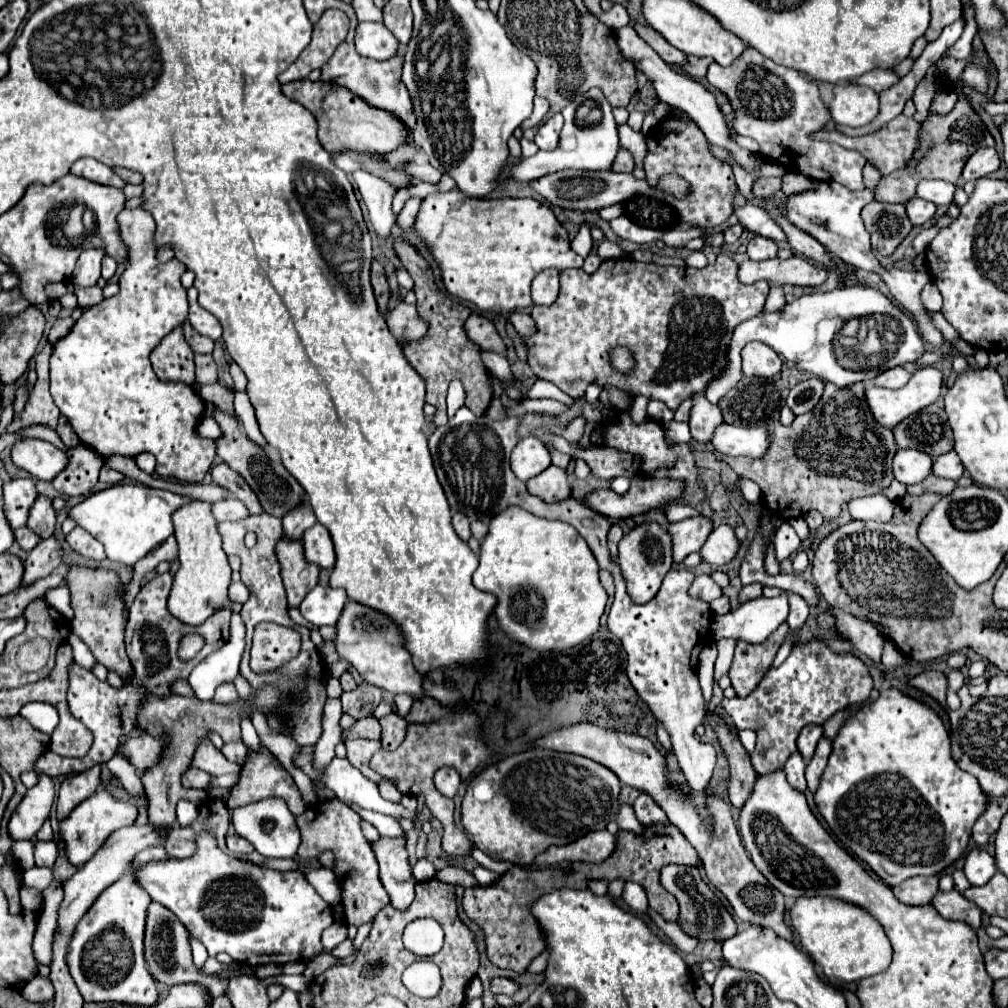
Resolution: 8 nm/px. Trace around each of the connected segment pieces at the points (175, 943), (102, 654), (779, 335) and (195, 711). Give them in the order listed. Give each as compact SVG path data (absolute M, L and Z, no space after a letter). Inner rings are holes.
M151 902L147 910L147 930L145 930L145 960L149 964L151 976L161 984L161 986L175 986L175 984L185 984L185 982L199 982L211 988L211 1002L215 996L223 995L228 987L229 979L227 977L210 977L201 974L197 966L193 964L191 958L191 946L189 946L189 936L185 926L173 912L169 912L165 906L159 902Z
M71 566L67 572L67 584L71 590L71 606L75 610L75 618L71 620L71 632L77 634L93 652L99 664L107 670L117 672L123 680L129 678L133 666L125 654L123 632L125 632L125 614L123 602L119 600L119 580L113 572L107 570L91 570L81 566Z
M853 286L837 288L825 294L815 292L785 304L783 310L775 314L759 314L749 318L733 330L727 364L705 388L705 396L713 404L717 404L721 396L725 396L725 392L729 392L741 380L741 350L751 340L767 342L767 346L771 346L779 356L797 364L797 368L841 388L853 382L873 380L881 372L895 366L915 364L925 354L925 342L921 340L913 318L903 308L895 306L879 288ZM851 320L857 320L857 326L845 334Z
M147 694L137 714L137 724L139 728L145 728L149 734L153 734L159 740L163 740L165 734L171 738L171 742L163 742L165 756L161 756L161 760L153 768L149 768L149 772L141 774L141 782L149 798L149 822L157 828L169 828L175 822L175 806L179 800L189 800L189 802L199 802L199 804L207 800L207 792L191 792L181 786L181 774L191 764L199 738L205 738L207 730L211 728L219 732L225 742L241 740L237 708L219 706L215 702L201 702L197 698L185 698L177 694L171 694L169 698L157 698L157 696ZM221 720L229 720L229 722L221 722Z

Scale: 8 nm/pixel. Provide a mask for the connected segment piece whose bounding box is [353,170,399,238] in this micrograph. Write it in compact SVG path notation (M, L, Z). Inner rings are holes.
M365 170L353 172L353 180L357 182L357 188L367 204L373 230L379 238L387 238L395 222L395 214L391 212L391 200L395 192L399 192L399 188L393 188L393 184L379 180L379 176L373 176Z

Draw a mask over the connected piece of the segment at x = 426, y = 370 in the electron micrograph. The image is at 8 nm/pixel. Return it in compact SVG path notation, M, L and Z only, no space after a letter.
M395 238L393 250L415 282L413 292L417 294L417 314L429 324L429 332L421 340L403 344L405 358L427 380L427 402L433 404L437 410L443 410L447 386L451 380L457 378L457 380L461 380L466 391L465 406L475 416L483 416L491 404L493 388L491 388L491 376L481 358L481 348L469 340L469 336L463 328L471 310L467 306L455 304L445 292L441 292L437 288L429 262L421 256L421 252L411 242L407 242L405 238Z

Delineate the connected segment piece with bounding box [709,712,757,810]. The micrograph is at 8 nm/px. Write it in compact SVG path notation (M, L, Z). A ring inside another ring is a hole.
M709 712L709 722L713 726L713 730L719 736L719 742L729 758L729 768L731 768L731 776L729 776L729 800L735 808L743 808L745 800L749 798L749 792L753 790L755 784L755 770L751 766L749 754L745 752L745 748L741 746L741 742L727 730L727 726L721 722L719 716L715 716L713 712Z

